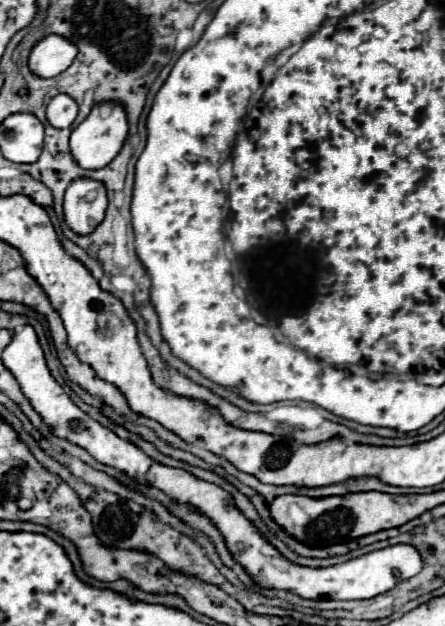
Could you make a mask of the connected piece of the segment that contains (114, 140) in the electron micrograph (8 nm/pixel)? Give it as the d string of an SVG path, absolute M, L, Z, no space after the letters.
M99 103L97 107L93 107L89 117L73 129L71 139L69 139L69 149L71 149L71 155L73 155L73 159L79 167L83 167L83 169L103 169L121 151L125 139L127 139L125 109L119 103Z

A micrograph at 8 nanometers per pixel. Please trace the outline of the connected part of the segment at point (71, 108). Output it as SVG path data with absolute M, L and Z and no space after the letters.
M57 95L47 105L47 121L55 129L67 129L77 117L77 103L69 99L69 95Z

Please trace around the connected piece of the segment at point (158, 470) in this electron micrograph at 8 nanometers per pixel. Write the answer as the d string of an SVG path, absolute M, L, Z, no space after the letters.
M27 325L19 333L13 335L13 341L3 351L3 365L13 373L13 377L21 385L21 391L29 399L35 413L51 427L53 433L57 433L57 437L87 449L95 461L115 467L117 471L133 477L139 485L153 485L153 487L161 489L163 493L167 493L177 503L189 503L199 513L207 515L215 523L215 527L223 533L225 545L231 551L233 559L253 577L253 581L259 587L291 591L303 599L339 599L339 601L373 599L385 591L391 591L399 581L405 581L405 579L417 575L423 567L417 551L413 551L413 547L405 547L405 545L385 547L385 549L367 553L363 557L357 557L357 559L351 559L341 565L327 567L327 569L295 565L295 563L287 561L275 547L271 547L259 535L259 531L251 525L251 521L247 521L243 517L243 513L235 507L231 495L225 489L221 489L213 483L201 481L183 469L165 467L165 465L153 461L141 449L137 449L133 443L117 437L113 431L105 429L103 425L93 421L89 415L85 415L79 407L75 407L71 403L71 399L63 393L61 385L51 377L33 327Z

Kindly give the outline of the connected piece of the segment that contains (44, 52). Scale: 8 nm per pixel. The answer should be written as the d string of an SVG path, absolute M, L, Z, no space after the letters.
M47 35L33 47L29 55L29 69L33 75L49 79L63 73L75 57L77 47L73 47L73 43L59 35Z

